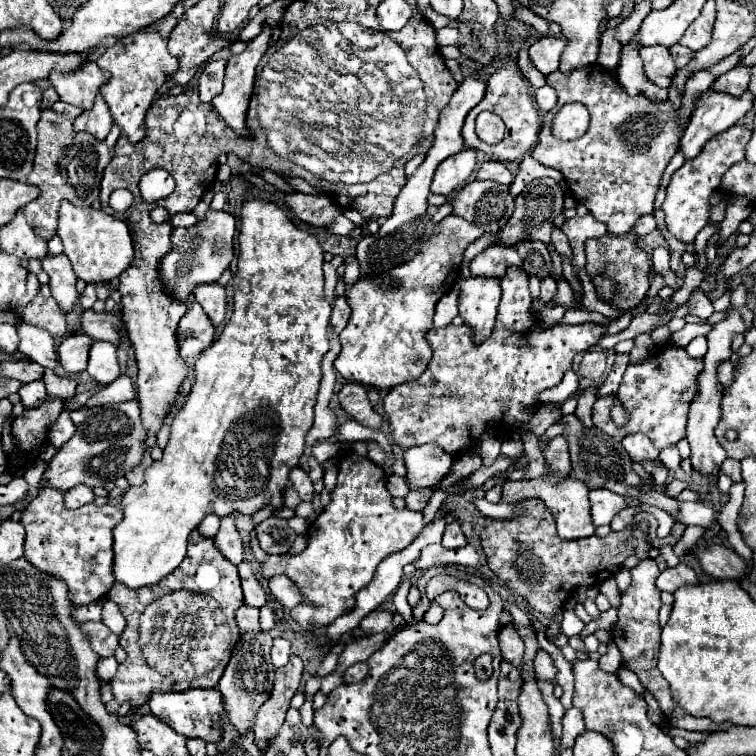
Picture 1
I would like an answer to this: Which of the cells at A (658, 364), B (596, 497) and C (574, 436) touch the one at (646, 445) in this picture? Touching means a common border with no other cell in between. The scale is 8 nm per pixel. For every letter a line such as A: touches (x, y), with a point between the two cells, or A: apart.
A: touches (644, 435)
B: apart
C: touches (626, 451)

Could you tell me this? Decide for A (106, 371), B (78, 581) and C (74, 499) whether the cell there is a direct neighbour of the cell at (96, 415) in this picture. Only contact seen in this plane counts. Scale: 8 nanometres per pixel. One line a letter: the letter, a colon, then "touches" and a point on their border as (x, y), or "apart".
A: apart
B: touches (53, 488)
C: touches (80, 485)

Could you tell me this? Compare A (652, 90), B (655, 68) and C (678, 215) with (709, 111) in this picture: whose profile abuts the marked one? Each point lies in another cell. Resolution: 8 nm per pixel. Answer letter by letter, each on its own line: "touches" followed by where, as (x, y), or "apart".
A: apart
B: apart
C: touches (710, 138)

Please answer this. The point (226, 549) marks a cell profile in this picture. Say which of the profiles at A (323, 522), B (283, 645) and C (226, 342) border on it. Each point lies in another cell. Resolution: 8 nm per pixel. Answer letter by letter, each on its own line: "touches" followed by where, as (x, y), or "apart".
A: apart
B: apart
C: touches (228, 515)

